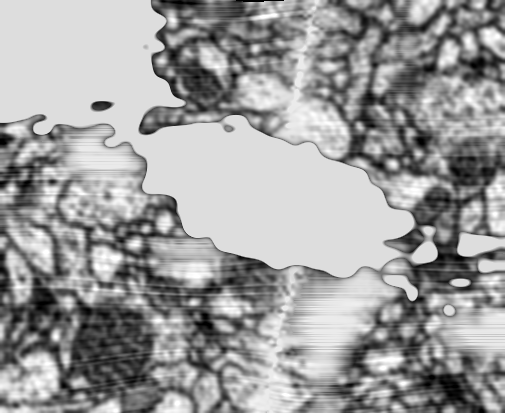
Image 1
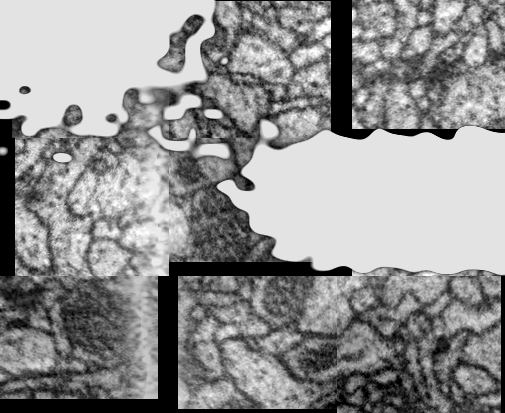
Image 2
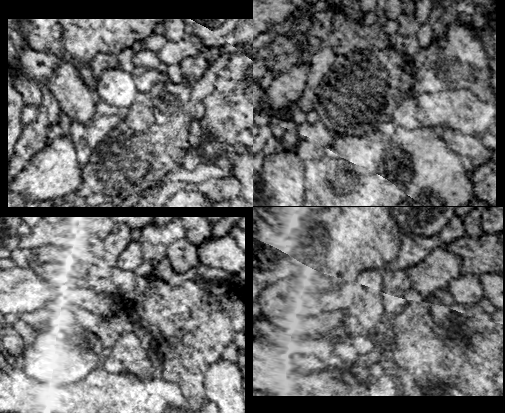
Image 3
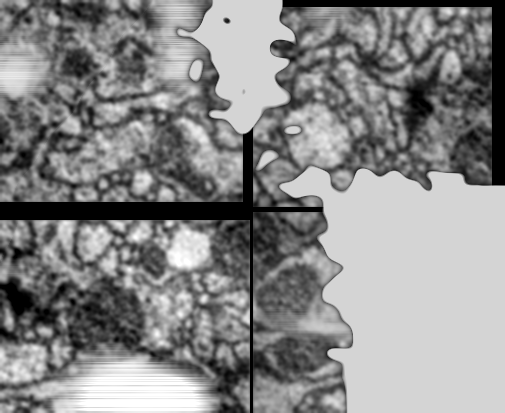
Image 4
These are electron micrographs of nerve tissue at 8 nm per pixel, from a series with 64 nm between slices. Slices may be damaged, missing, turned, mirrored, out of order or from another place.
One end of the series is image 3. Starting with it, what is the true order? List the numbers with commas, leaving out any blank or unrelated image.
3, 1, 2, 4

